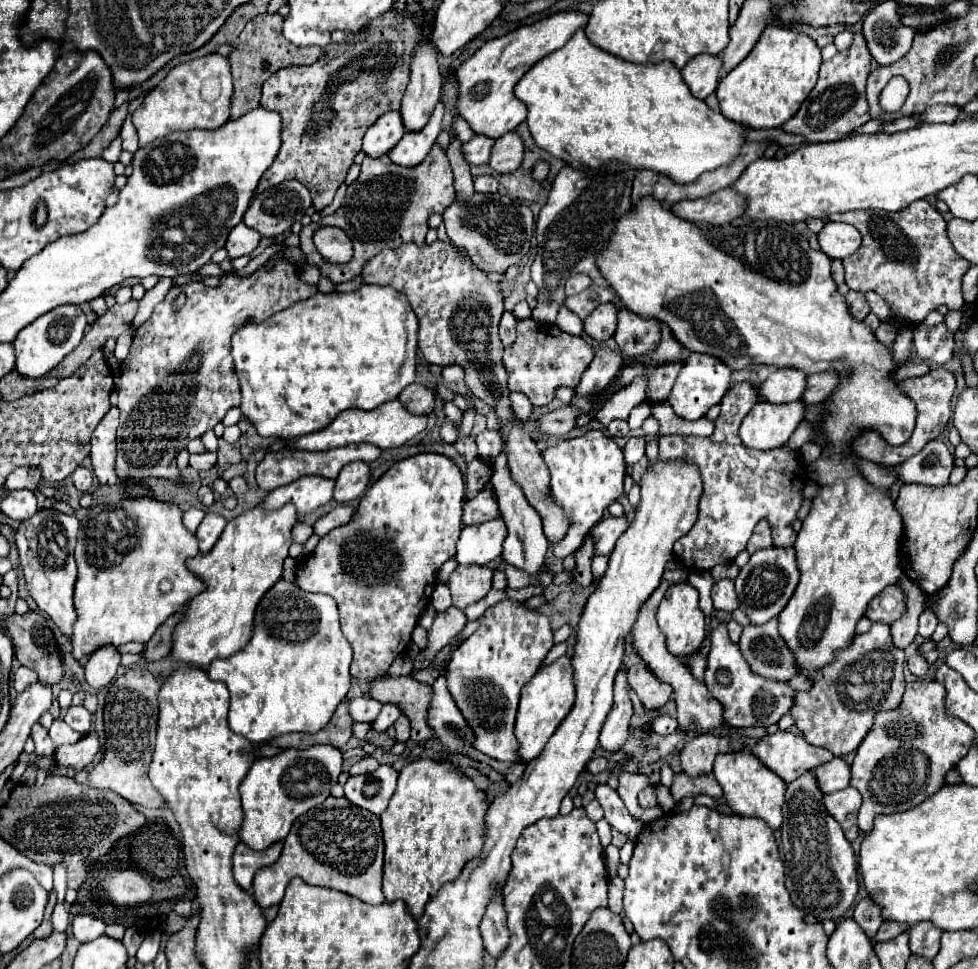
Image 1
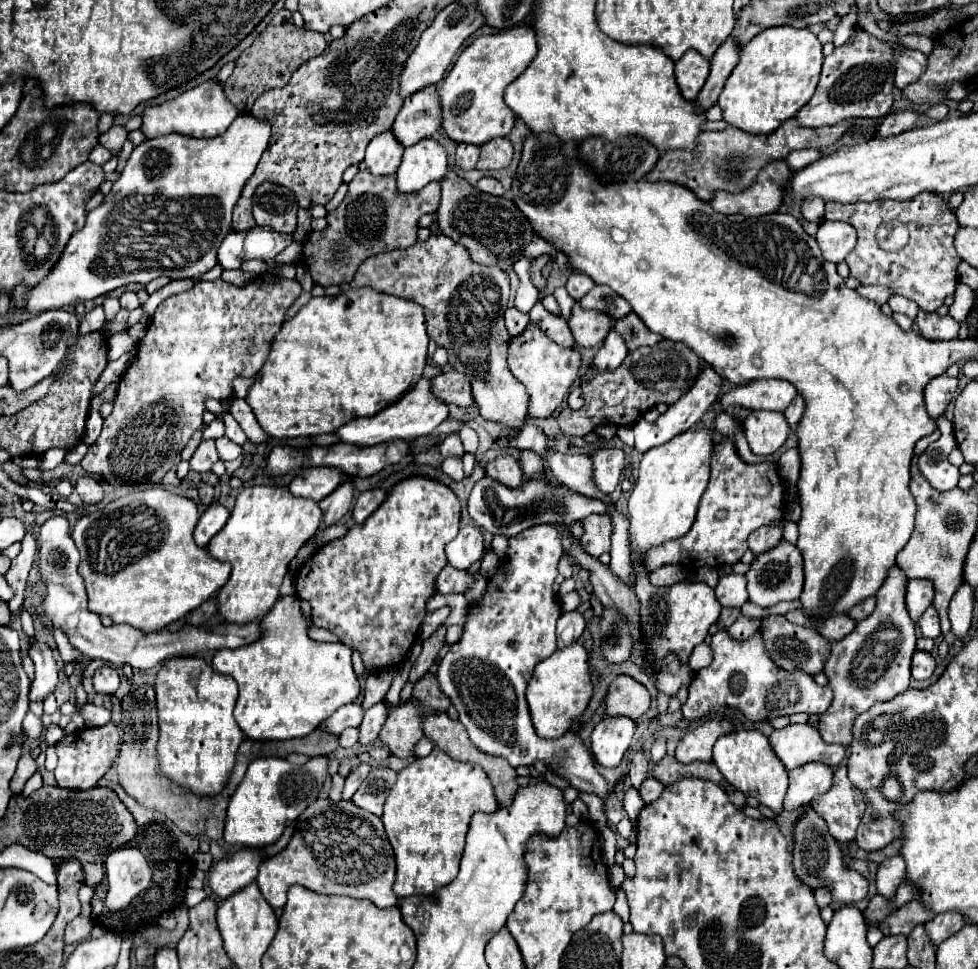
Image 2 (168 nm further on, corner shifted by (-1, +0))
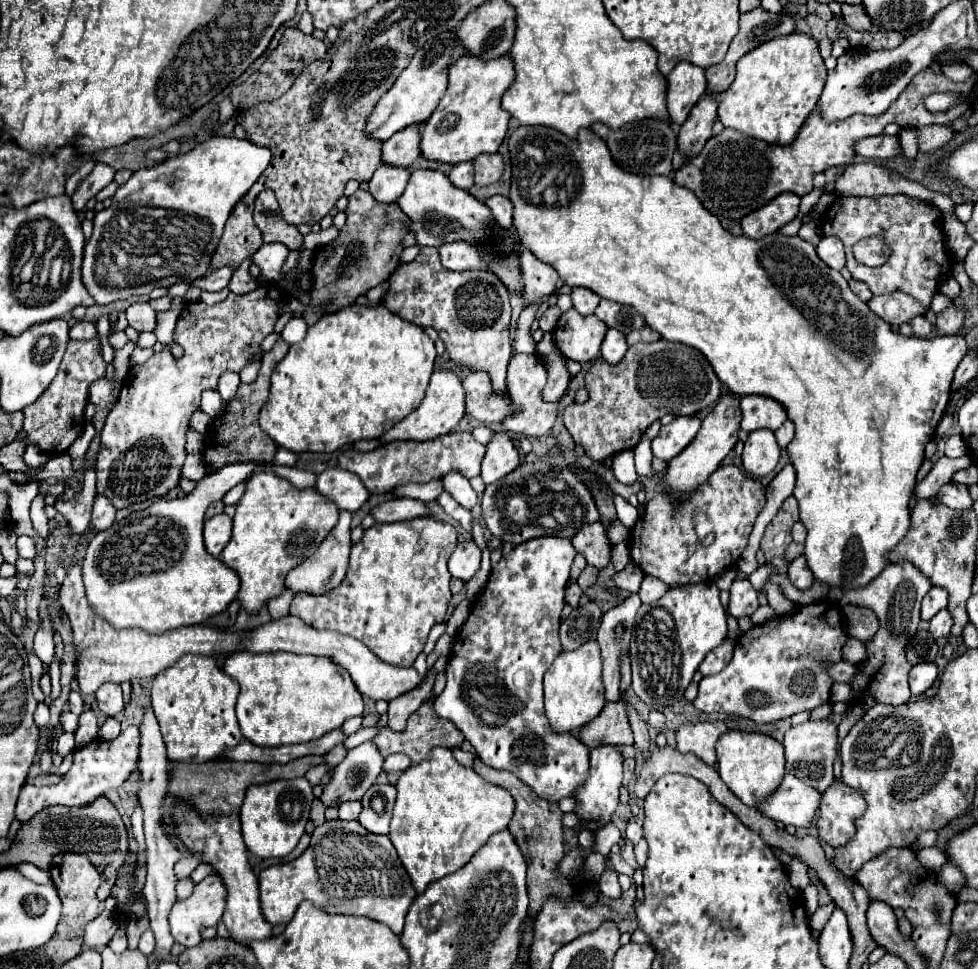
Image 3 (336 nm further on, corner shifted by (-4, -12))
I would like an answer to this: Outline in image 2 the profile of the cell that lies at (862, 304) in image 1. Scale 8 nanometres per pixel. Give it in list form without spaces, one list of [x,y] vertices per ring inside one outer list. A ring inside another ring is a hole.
[[[859,286],[857,294],[867,298],[867,300],[873,300],[873,302],[877,302],[881,306],[881,304],[885,304],[889,300],[891,290],[887,290],[885,286]]]

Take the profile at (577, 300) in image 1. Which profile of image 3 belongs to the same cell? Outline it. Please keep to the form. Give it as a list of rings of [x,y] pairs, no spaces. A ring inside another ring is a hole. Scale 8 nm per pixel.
[[[600,300],[600,306],[596,308],[596,316],[606,322],[610,328],[618,328],[624,334],[630,334],[632,330],[644,328],[644,316],[636,314],[632,306],[624,306],[612,300]]]

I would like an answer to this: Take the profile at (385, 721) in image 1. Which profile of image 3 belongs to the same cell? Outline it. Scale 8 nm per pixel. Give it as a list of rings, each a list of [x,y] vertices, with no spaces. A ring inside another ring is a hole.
[[[364,742],[348,750],[346,758],[334,768],[330,782],[322,790],[322,804],[328,808],[348,800],[362,800],[382,772],[382,764],[384,756],[374,742]]]

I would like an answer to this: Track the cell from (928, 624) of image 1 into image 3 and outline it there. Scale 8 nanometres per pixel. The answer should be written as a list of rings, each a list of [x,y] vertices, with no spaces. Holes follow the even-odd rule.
[[[940,610],[932,620],[930,620],[930,634],[934,638],[944,638],[950,634],[952,628],[952,614],[948,610]]]

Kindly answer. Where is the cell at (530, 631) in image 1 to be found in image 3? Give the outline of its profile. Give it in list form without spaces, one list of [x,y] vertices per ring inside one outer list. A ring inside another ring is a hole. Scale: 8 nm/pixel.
[[[532,538],[532,542],[502,554],[466,624],[454,638],[446,666],[446,688],[434,702],[434,710],[456,724],[486,766],[516,774],[548,802],[572,796],[588,776],[588,748],[574,734],[556,734],[548,726],[542,698],[542,676],[562,650],[558,628],[574,556],[576,550],[568,538]]]

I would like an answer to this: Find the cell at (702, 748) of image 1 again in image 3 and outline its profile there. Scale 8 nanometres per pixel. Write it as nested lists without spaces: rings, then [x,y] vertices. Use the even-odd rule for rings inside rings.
[[[696,722],[696,724],[682,724],[676,730],[676,742],[680,752],[694,752],[702,758],[708,766],[716,764],[714,744],[718,736],[726,730],[724,722]]]

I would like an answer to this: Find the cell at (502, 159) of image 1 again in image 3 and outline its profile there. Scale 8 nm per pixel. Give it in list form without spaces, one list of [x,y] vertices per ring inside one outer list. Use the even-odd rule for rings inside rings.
[[[498,152],[494,154],[480,154],[474,158],[474,184],[476,186],[490,186],[496,180],[500,180],[502,172],[504,172],[504,160]]]

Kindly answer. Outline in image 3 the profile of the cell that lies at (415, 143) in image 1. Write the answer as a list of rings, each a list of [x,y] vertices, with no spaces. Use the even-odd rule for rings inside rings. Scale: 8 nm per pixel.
[[[416,170],[410,176],[410,182],[404,190],[404,194],[398,200],[398,206],[402,212],[410,218],[410,232],[416,236],[416,246],[442,246],[446,242],[458,242],[468,240],[472,246],[480,250],[480,258],[488,262],[488,270],[494,272],[510,294],[516,294],[520,298],[520,290],[524,290],[524,284],[520,282],[520,252],[514,250],[508,254],[508,262],[494,262],[496,254],[488,250],[488,246],[494,240],[494,230],[500,228],[500,224],[492,218],[492,212],[486,204],[470,196],[468,192],[456,188],[450,184],[450,180],[436,170]],[[442,222],[442,224],[438,224]]]

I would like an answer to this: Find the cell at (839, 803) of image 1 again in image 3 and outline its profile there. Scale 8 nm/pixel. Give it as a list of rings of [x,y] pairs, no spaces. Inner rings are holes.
[[[834,782],[820,800],[816,828],[832,848],[846,844],[854,836],[854,820],[864,812],[864,798],[844,782]]]

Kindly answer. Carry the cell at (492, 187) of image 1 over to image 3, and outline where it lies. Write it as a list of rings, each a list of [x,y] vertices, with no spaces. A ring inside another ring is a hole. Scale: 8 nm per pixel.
[[[492,196],[486,200],[486,206],[492,210],[494,218],[500,222],[500,226],[508,228],[512,226],[512,202],[506,198],[506,196]]]

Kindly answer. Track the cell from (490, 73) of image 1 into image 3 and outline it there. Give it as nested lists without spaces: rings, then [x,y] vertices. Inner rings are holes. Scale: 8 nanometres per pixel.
[[[462,56],[448,68],[448,88],[432,118],[422,126],[420,150],[428,160],[444,164],[460,164],[474,160],[482,152],[498,152],[502,144],[510,114],[502,110],[500,98],[514,82],[514,66],[510,56],[500,56],[494,60],[480,60],[472,56]]]

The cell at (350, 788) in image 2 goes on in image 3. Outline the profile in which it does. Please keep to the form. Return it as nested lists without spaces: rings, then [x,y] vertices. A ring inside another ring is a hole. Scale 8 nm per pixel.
[[[358,800],[354,802],[344,802],[340,804],[340,820],[358,820],[358,814],[362,810],[362,804]]]

